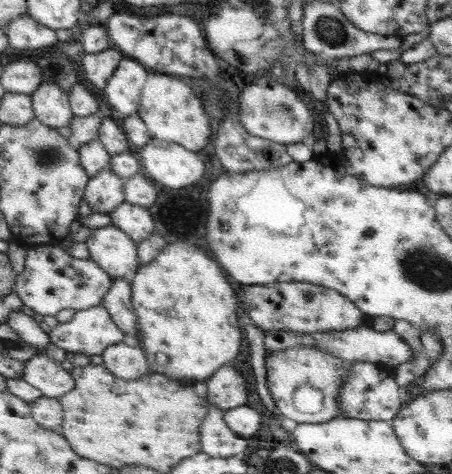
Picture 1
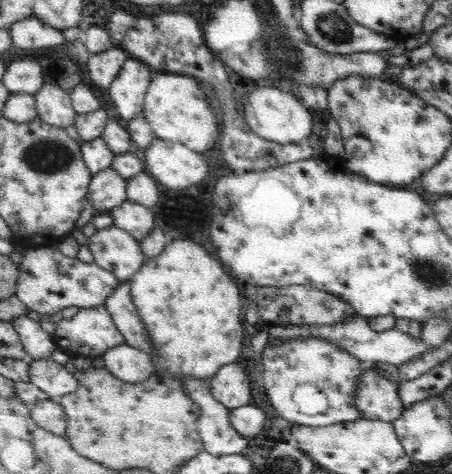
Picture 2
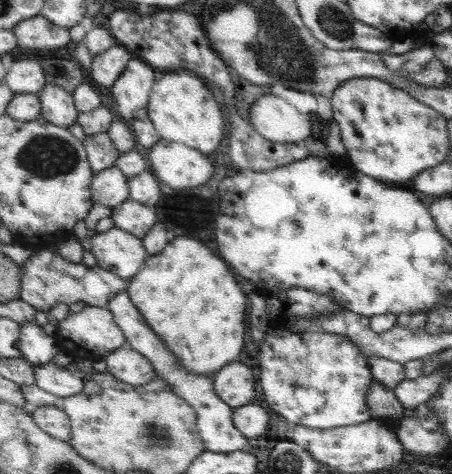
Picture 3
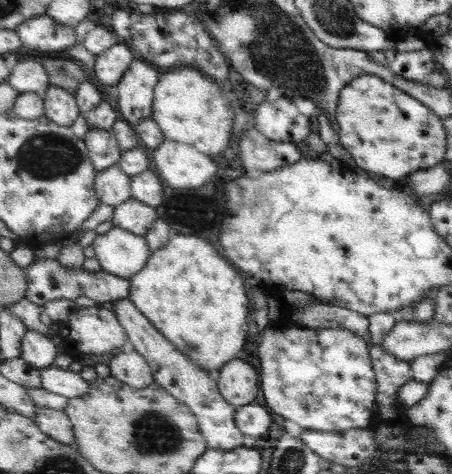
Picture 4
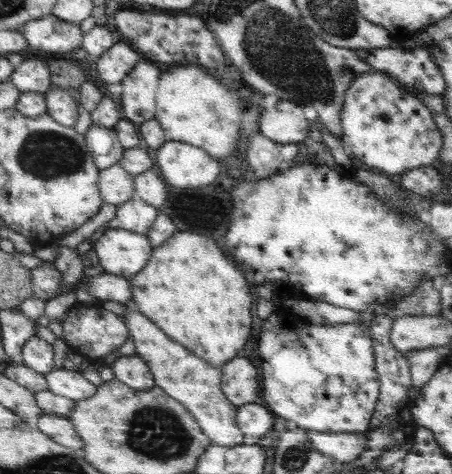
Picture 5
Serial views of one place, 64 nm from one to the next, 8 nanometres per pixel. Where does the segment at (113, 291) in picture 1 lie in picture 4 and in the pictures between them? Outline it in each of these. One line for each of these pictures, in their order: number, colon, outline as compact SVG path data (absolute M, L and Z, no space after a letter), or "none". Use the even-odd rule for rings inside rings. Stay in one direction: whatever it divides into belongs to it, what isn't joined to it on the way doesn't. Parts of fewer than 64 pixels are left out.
2: M117 282L117 288L113 290L113 294L109 294L109 298L103 304L103 308L111 314L113 324L123 334L127 346L133 346L133 348L143 350L145 354L151 354L151 348L149 348L149 342L147 342L147 334L141 328L139 314L135 310L133 302L131 302L129 282Z
3: M123 288L117 296L113 296L113 298L109 300L107 310L113 314L115 324L121 328L121 332L123 332L123 336L125 336L125 342L127 342L133 350L137 350L141 356L145 356L145 358L151 362L151 366L153 366L153 370L155 370L155 376L159 376L159 378L163 378L165 382L169 382L171 388L173 388L173 392L175 392L177 396L181 396L187 404L191 404L191 406L195 408L195 414L197 414L197 434L199 434L199 440L203 440L205 450L207 450L207 452L213 452L213 454L231 454L231 452L241 452L241 450L245 450L245 448L247 448L247 446L245 446L247 440L235 430L235 426L233 426L233 422L231 422L231 412L233 412L233 410L231 410L225 402L221 402L221 398L217 398L217 394L213 392L213 382L211 382L211 378L207 378L207 376L197 376L197 374L189 374L187 370L183 370L183 368L177 364L175 356L173 356L169 350L165 350L163 344L157 342L155 334L147 328L143 316L137 312L137 308L133 306L133 302L129 300L127 288Z
4: M119 298L119 300L111 302L111 306L113 306L113 312L117 314L119 324L125 330L127 340L133 344L135 352L139 356L143 356L147 366L151 368L153 380L159 382L173 398L183 402L195 414L197 428L199 428L207 448L213 448L213 450L241 448L245 442L233 420L235 406L231 406L229 402L225 402L225 398L221 398L221 394L217 392L215 376L211 376L205 370L201 370L199 366L195 366L185 354L181 354L181 350L177 350L155 328L151 328L147 318L143 318L143 314L135 308L135 304L129 298Z

